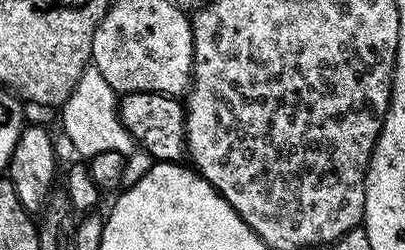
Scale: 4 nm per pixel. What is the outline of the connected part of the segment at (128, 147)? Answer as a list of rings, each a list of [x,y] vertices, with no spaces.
[[[92,66],[84,70],[71,96],[62,103],[59,113],[63,130],[80,157],[90,158],[107,151],[119,152],[120,155],[129,157],[137,148],[136,142],[123,127],[117,92],[100,75],[99,70]]]

